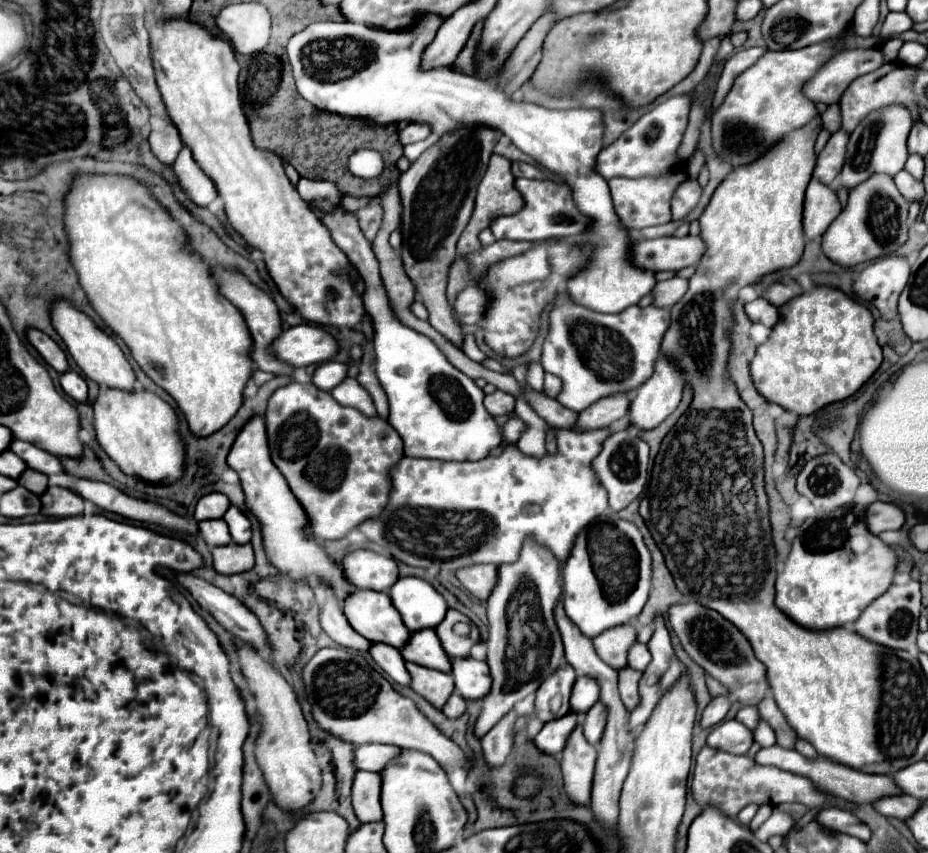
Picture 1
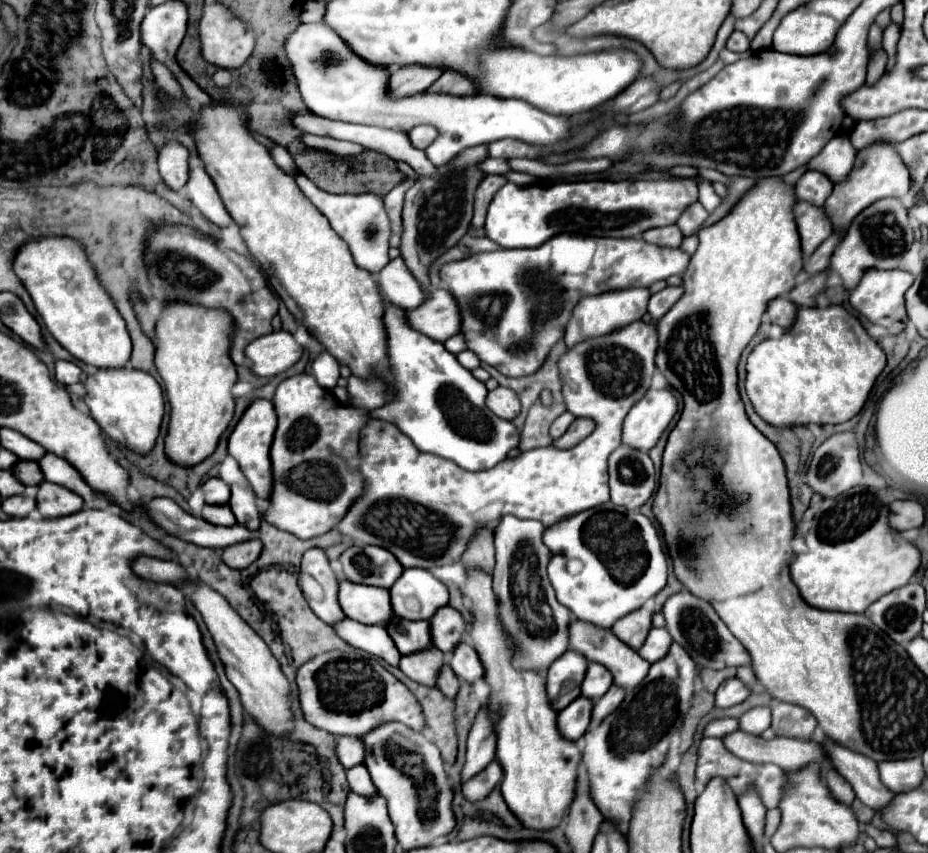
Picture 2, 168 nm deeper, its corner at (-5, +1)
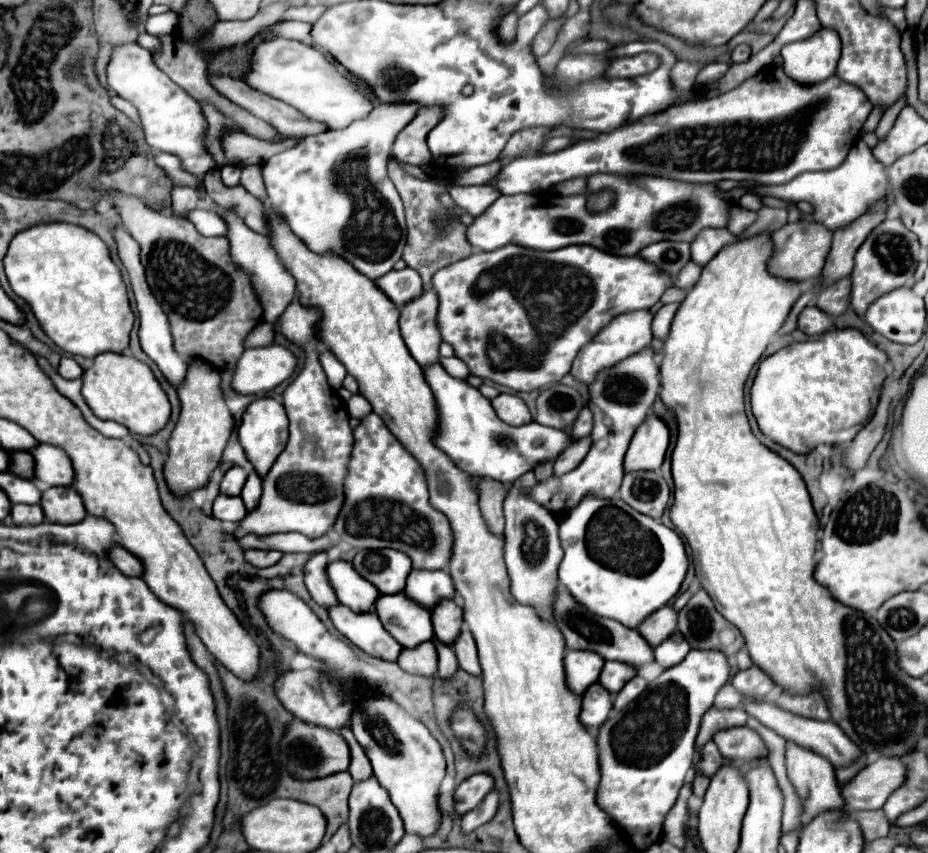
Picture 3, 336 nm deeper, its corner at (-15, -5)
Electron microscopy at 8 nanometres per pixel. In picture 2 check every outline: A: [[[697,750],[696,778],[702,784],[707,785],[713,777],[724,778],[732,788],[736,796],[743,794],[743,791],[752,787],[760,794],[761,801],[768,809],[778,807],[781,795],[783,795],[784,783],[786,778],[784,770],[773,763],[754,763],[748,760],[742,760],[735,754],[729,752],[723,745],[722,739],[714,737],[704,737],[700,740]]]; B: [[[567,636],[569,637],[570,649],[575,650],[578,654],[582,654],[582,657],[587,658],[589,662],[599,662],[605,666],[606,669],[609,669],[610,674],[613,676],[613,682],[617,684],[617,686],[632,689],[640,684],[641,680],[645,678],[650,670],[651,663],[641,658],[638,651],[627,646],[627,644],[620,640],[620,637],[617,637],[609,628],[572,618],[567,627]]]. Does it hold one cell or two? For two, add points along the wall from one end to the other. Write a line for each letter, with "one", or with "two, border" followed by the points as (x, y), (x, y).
A: one
B: one

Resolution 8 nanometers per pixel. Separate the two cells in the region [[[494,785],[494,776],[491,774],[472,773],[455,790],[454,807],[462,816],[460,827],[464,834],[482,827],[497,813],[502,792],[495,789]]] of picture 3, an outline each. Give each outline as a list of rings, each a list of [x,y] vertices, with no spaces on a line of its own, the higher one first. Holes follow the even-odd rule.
[[[480,772],[480,774],[469,774],[463,783],[455,790],[454,807],[458,815],[479,807],[487,793],[491,793],[495,785],[494,776]]]
[[[494,787],[491,793],[487,793],[479,807],[473,808],[473,810],[462,815],[460,827],[464,834],[474,832],[476,828],[482,827],[483,824],[492,819],[492,816],[495,816],[502,802],[502,798],[499,799],[500,795],[502,795],[502,792]]]

